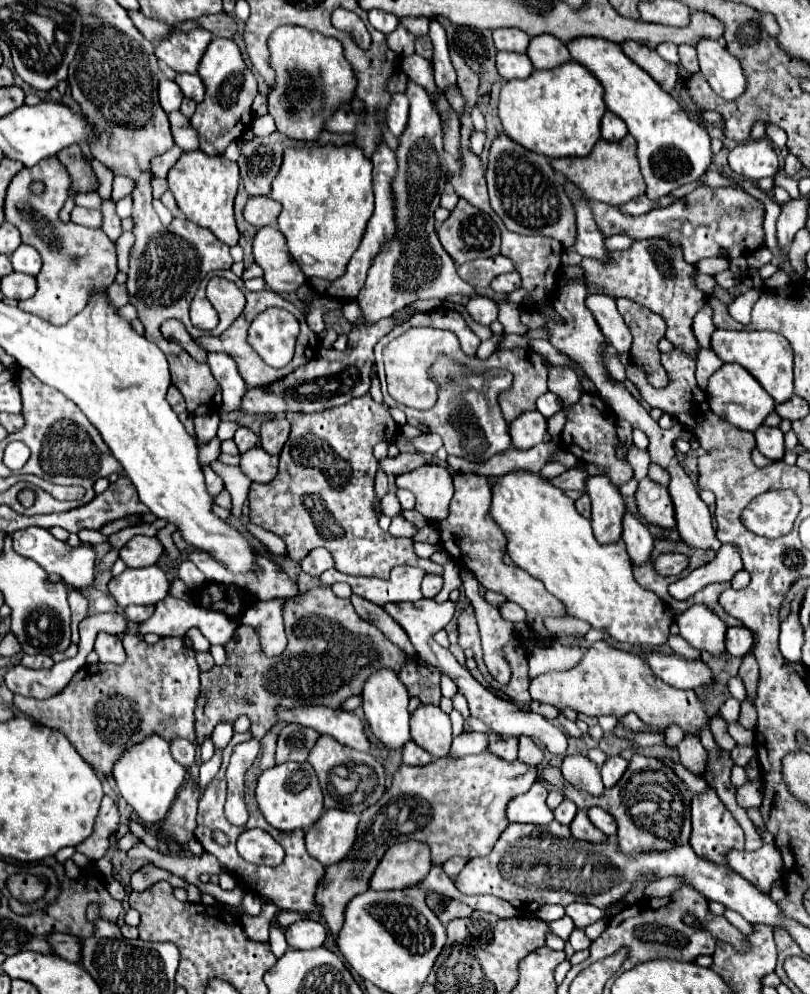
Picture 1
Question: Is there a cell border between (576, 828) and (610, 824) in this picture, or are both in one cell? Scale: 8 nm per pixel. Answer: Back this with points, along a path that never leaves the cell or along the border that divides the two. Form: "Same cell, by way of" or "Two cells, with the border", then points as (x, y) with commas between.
Two cells, with the border (587, 811), (590, 821), (607, 837)

